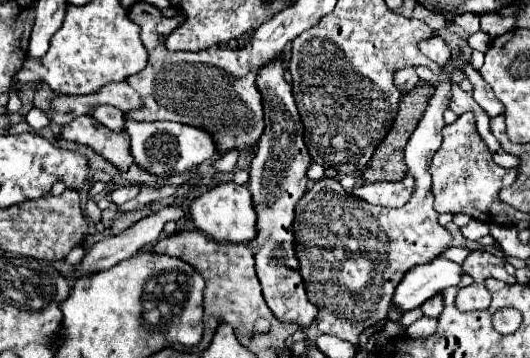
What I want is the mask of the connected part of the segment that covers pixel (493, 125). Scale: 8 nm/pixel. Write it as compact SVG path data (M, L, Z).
M502 114L496 118L490 118L490 130L500 142L504 142L504 150L508 150L510 144L506 142L506 128L504 128L504 116Z

